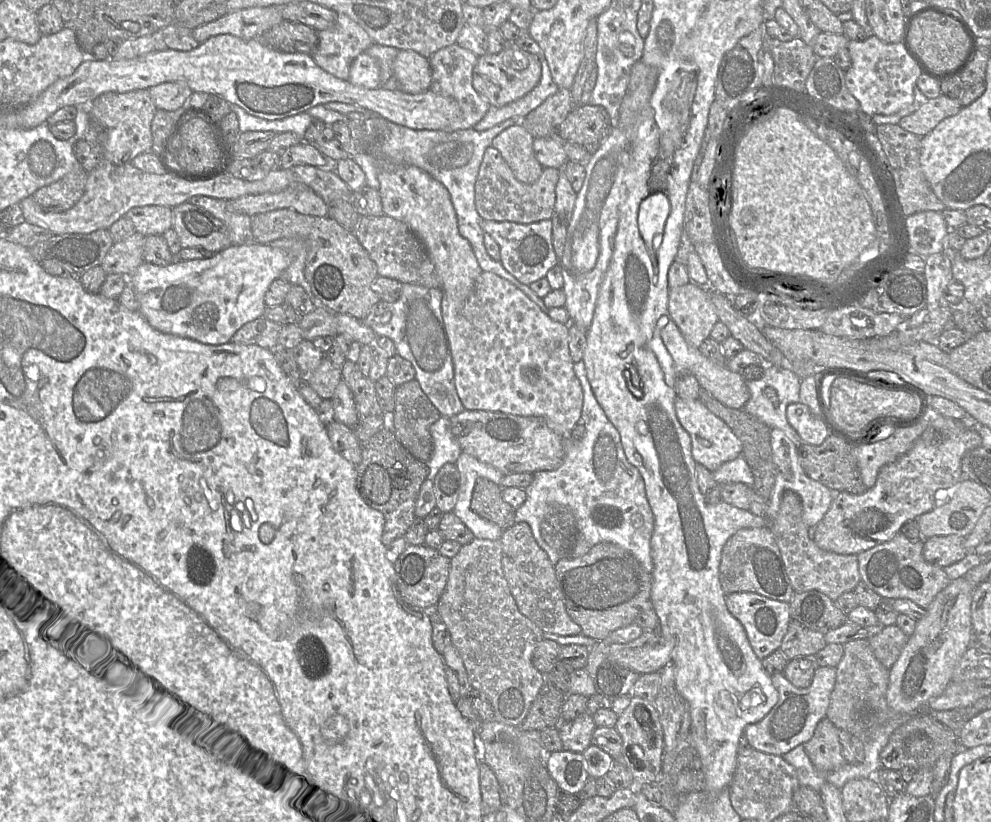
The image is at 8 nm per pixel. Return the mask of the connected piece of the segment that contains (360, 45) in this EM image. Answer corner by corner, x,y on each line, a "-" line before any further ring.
337,13
333,26
317,33
318,46
311,55
314,62
342,80
349,79
353,60
374,43
357,22
342,13

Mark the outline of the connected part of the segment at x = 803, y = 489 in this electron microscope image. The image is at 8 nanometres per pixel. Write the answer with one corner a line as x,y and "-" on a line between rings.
774,428
771,430
771,448
772,448
772,459
774,462
775,470
776,470
776,476
775,476
775,482
773,486
772,493
767,500
767,519
773,520
775,516
777,515
780,507
780,503
782,500
782,496
785,491
791,490
795,492
801,499
802,502
802,518
805,524
808,527
816,526
824,517
826,512
829,510
831,503
834,498
833,492
839,492
839,491
832,491
827,486
823,485
822,483
811,479
803,470
800,462
799,462
799,456
798,456
798,446
792,442
785,433
777,428

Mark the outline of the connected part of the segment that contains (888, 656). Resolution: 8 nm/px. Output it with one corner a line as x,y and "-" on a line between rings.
897,625
883,627
882,631
869,639
876,658
891,669
907,644
907,636

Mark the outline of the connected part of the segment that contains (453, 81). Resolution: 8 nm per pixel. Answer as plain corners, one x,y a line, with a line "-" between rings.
455,42
450,46
439,49
428,58
432,71
430,90
456,100
460,106
458,118
447,129
441,131
453,132
473,128
490,108
490,104
477,93
472,83
473,68
477,63
478,57

